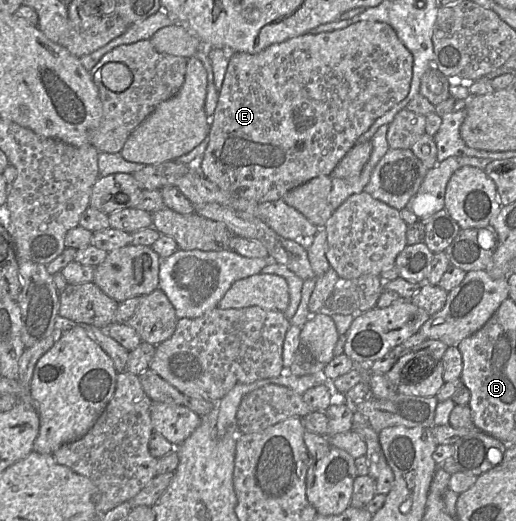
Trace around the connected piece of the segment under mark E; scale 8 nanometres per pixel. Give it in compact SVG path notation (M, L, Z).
M358 21L347 27L330 32L308 33L269 46L257 54L230 53L228 66L207 135L208 145L198 160L200 173L219 188L235 196L257 204L272 202L285 193L320 175L329 176L345 154L356 144L357 139L388 110L406 98L410 90L413 56L398 38L395 30L385 22Z

